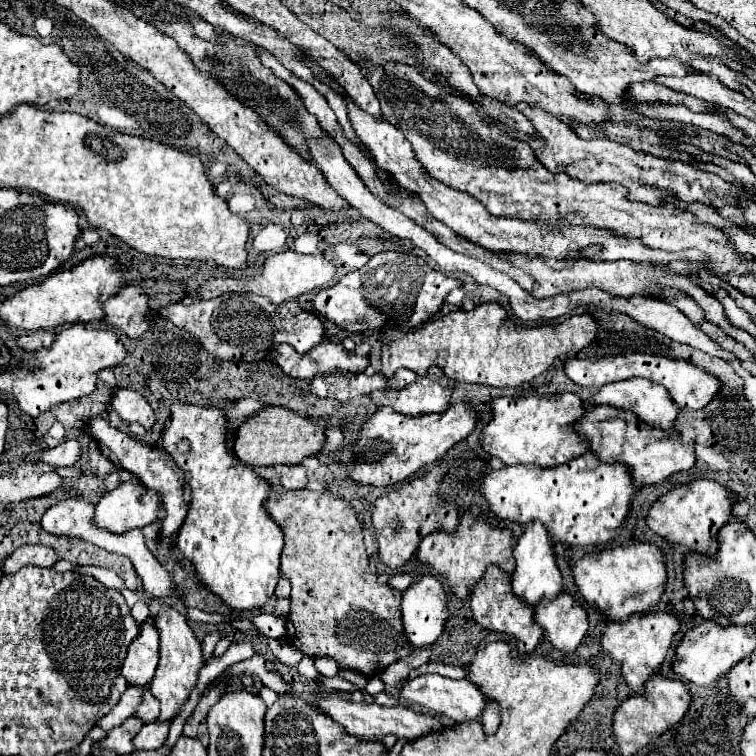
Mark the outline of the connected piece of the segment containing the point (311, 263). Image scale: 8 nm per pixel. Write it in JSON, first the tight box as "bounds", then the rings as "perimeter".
{"bounds":[248,251,336,305],"perimeter":[[[286,251],[286,253],[278,253],[278,255],[272,255],[272,257],[266,259],[266,263],[262,265],[262,273],[250,277],[248,291],[254,291],[258,295],[262,291],[264,297],[268,297],[274,305],[278,305],[278,303],[284,303],[284,301],[298,299],[300,295],[304,295],[304,293],[308,293],[312,289],[328,287],[334,273],[336,273],[334,265],[330,261],[326,261],[320,251],[312,253],[312,255]]]}

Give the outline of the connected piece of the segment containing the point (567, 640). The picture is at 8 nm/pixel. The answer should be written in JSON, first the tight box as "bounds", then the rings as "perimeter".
{"bounds":[536,591,588,653],"perimeter":[[[562,591],[554,599],[536,605],[536,621],[544,627],[544,637],[560,651],[572,653],[588,631],[588,613],[578,599]]]}

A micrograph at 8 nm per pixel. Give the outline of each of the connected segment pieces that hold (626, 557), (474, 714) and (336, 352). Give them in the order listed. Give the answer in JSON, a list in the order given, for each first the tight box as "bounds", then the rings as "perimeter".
[{"bounds":[572,543,668,621],"perimeter":[[[634,543],[628,547],[602,549],[580,559],[572,567],[572,571],[578,591],[582,593],[586,603],[608,615],[610,619],[618,617],[618,621],[654,607],[660,601],[668,579],[664,553],[654,543]]]},{"bounds":[402,675,500,735],"perimeter":[[[418,675],[410,681],[406,681],[406,685],[402,687],[402,701],[406,705],[426,707],[434,715],[446,715],[446,717],[454,719],[456,723],[480,719],[486,735],[496,733],[496,727],[500,727],[500,707],[494,701],[488,701],[480,693],[480,689],[476,685],[472,685],[472,681],[468,681],[468,679],[454,681],[454,679],[448,679],[442,675]]]},{"bounds":[276,341,368,379],"perimeter":[[[324,341],[310,349],[308,353],[298,353],[290,345],[280,345],[276,349],[276,363],[280,369],[296,379],[314,379],[316,375],[332,371],[350,371],[364,373],[368,367],[368,355],[360,357],[354,351],[346,351],[344,345]]]}]

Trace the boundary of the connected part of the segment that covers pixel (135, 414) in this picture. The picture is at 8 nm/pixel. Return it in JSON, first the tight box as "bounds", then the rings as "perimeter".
{"bounds":[110,389,156,429],"perimeter":[[[116,389],[110,401],[112,411],[116,411],[124,421],[128,423],[140,423],[146,429],[152,429],[152,425],[156,423],[156,415],[152,411],[152,407],[148,405],[148,401],[130,389]]]}

